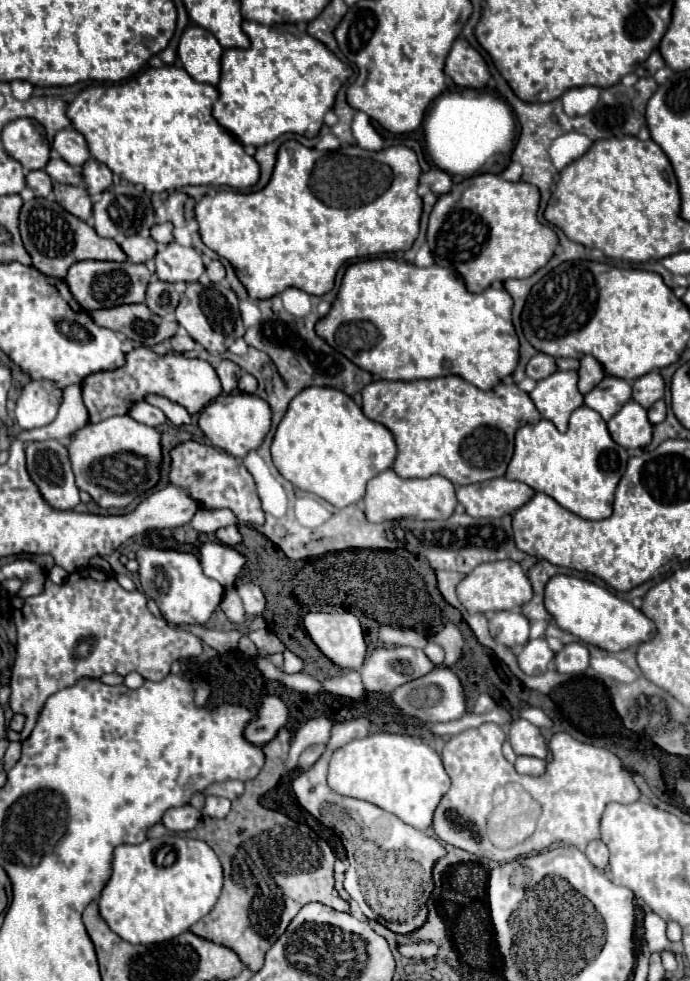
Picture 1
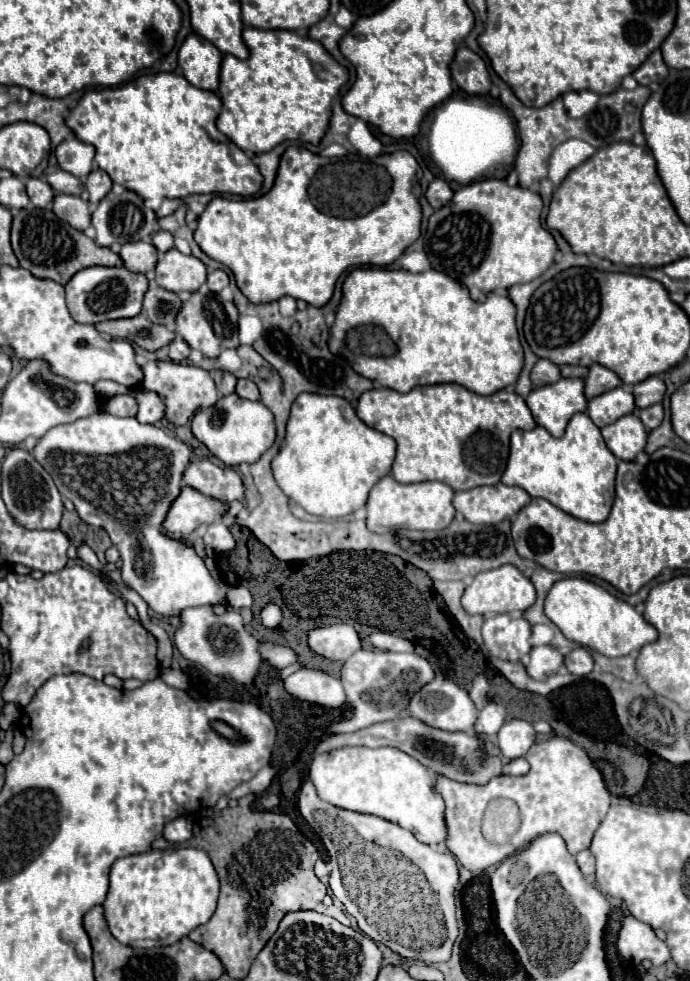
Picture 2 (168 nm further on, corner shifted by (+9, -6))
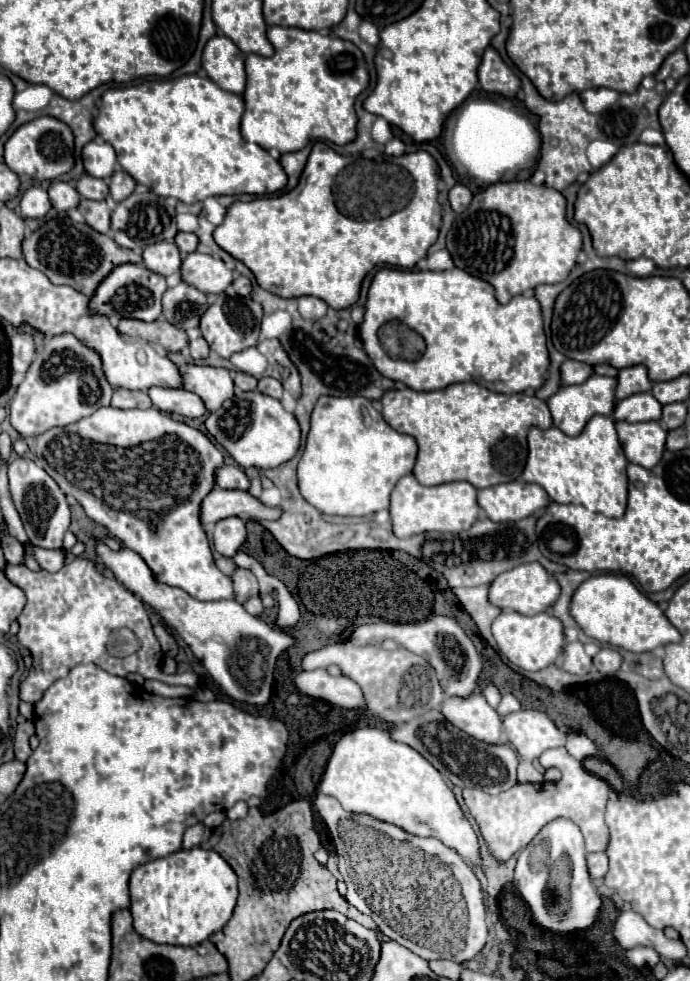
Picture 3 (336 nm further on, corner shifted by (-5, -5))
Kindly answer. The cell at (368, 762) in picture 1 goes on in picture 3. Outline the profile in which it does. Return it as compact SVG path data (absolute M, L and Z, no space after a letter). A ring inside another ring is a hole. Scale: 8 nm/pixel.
M362 727L356 731L346 733L332 751L332 757L326 765L324 777L318 785L318 791L324 795L332 795L340 801L340 805L346 811L352 813L366 813L376 819L394 823L402 827L404 831L418 835L418 837L436 837L440 839L446 847L456 849L464 859L470 859L472 863L480 863L478 859L478 837L470 825L470 821L464 817L452 789L440 775L436 767L432 767L418 751L414 751L410 745L392 741L388 731L376 729L376 727Z

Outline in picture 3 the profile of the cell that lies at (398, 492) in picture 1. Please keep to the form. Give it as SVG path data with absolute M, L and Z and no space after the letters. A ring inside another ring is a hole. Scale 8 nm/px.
M406 475L396 483L390 495L390 519L396 537L410 537L426 531L458 533L466 527L472 527L478 517L478 511L480 507L476 503L476 489L466 481L424 487L412 475Z

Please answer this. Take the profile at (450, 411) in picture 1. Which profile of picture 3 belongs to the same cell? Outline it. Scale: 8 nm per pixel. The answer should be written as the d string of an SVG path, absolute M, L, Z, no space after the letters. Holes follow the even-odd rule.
M472 381L428 393L408 387L390 389L380 403L384 421L398 433L412 435L418 443L412 475L420 485L468 481L476 489L484 489L516 481L526 465L528 429L552 427L548 405L536 395L494 393Z

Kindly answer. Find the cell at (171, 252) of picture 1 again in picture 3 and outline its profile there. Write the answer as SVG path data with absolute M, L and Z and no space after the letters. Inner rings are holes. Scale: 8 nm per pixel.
M188 253L182 259L182 281L196 287L202 293L222 293L232 283L232 271L222 259L204 253Z

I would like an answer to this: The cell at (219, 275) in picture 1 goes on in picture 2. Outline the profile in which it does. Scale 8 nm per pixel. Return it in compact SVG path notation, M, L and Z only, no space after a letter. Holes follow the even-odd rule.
M216 270L216 272L210 272L208 274L208 288L212 290L212 292L222 292L222 288L226 288L228 286L228 274L224 272L224 270Z

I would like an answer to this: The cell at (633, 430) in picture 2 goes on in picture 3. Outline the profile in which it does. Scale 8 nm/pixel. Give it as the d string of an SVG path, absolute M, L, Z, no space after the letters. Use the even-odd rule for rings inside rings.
M616 421L616 431L630 463L650 469L660 461L666 443L666 431L658 421Z

